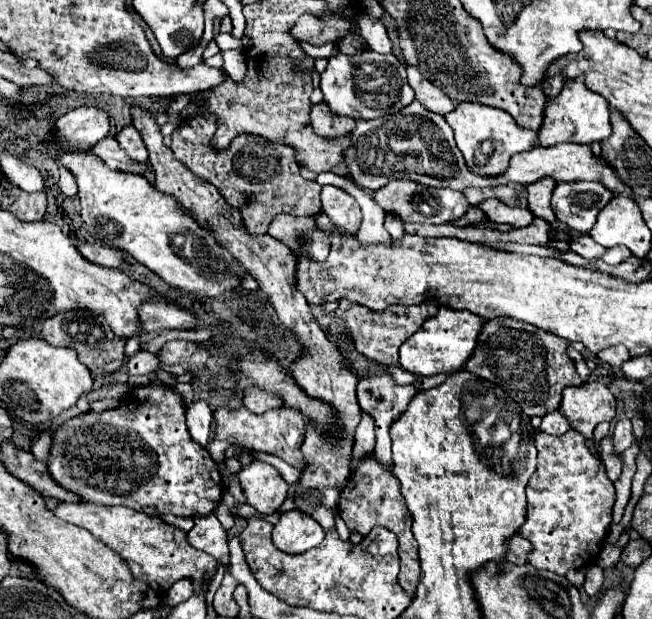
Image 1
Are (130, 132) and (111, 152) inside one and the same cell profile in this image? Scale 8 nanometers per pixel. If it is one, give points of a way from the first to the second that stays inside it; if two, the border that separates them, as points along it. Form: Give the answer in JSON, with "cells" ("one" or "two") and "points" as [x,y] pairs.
{"cells":"two","points":[[116,137],[117,141],[119,142],[119,145],[121,146],[121,149],[126,153],[126,158],[129,158],[132,162],[135,163],[148,162]]}

